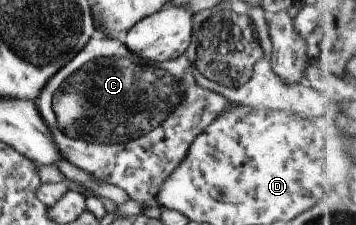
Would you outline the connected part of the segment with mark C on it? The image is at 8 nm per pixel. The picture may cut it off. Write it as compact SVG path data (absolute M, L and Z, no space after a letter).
M98 34L92 37L83 50L49 80L35 102L43 121L51 130L54 143L59 148L59 153L63 159L81 170L87 171L95 178L125 190L131 199L140 203L149 203L158 196L163 182L166 182L167 178L170 178L170 175L183 163L195 138L198 138L199 134L207 130L221 114L234 106L234 103L231 103L225 96L211 92L211 90L205 90L195 82L193 67L191 67L191 62L186 55L179 55L178 58L155 64L143 62L137 54L126 49L120 38L111 39Z

